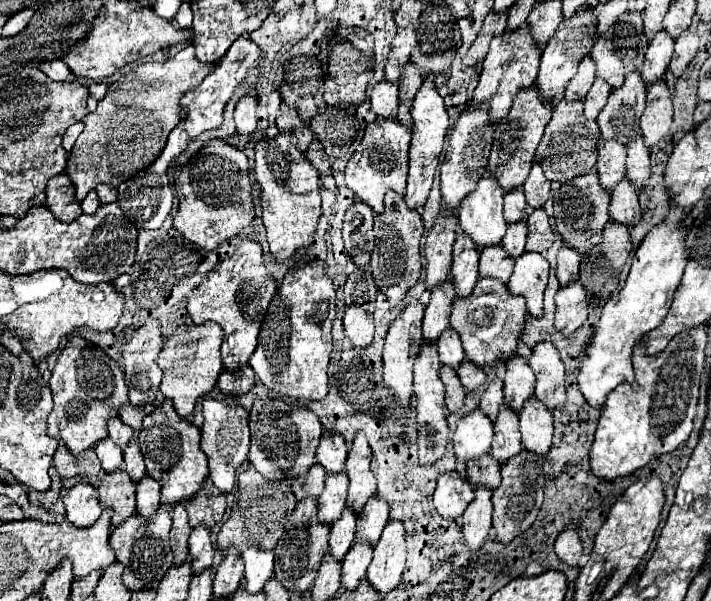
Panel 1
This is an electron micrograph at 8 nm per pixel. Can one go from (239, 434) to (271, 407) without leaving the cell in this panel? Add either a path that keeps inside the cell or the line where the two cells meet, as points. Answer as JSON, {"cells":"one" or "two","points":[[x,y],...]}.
{"cells":"two","points":[[247,459],[251,440],[251,434],[249,429],[249,413]]}

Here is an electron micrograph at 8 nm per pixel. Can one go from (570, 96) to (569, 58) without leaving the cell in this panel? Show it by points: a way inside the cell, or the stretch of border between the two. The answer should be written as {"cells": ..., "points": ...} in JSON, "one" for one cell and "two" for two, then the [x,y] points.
{"cells":"two","points":[[561,95],[565,93],[570,80],[576,76],[582,58],[590,55]]}

